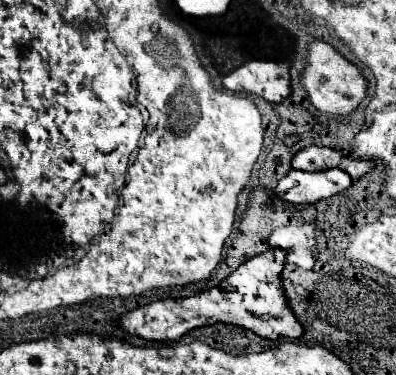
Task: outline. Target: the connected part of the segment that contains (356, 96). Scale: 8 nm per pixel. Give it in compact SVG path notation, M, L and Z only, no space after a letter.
M311 41L305 57L305 67L301 71L301 87L309 93L309 101L315 109L333 115L349 115L365 97L367 81L359 67L349 63L341 53L337 53L325 41Z

